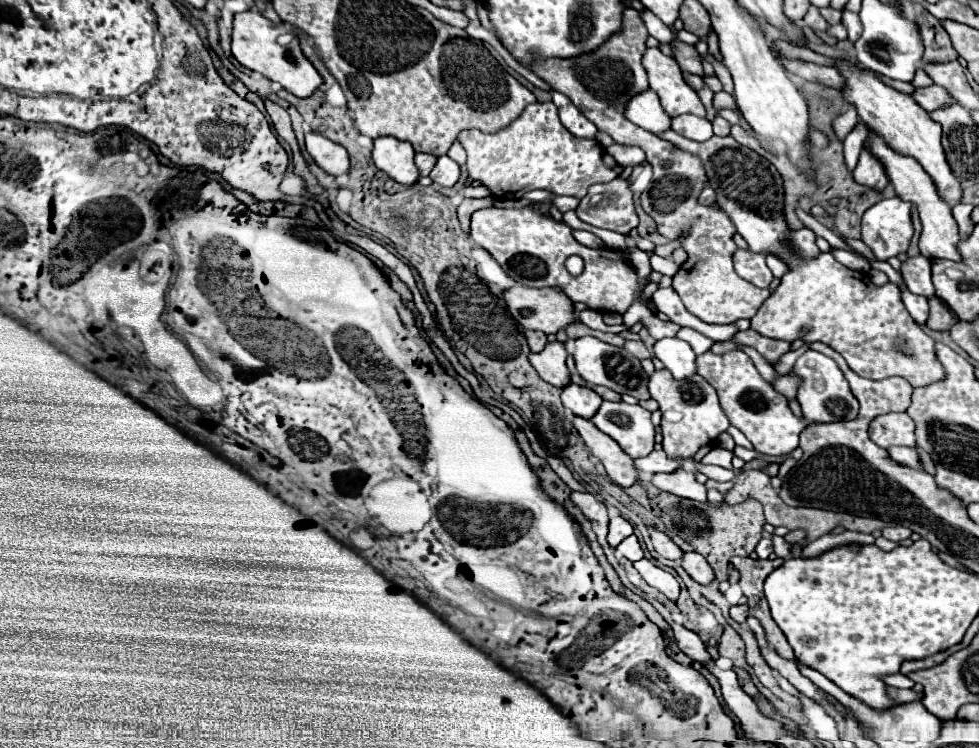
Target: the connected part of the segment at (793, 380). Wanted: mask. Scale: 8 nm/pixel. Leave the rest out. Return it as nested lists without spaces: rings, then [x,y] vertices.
[[[793,372],[791,374],[779,374],[773,382],[773,388],[779,390],[787,400],[795,400],[797,398],[797,386],[799,386],[799,376],[795,376]]]

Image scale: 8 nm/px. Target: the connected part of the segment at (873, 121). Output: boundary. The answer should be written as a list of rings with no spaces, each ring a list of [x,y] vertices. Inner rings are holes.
[[[839,62],[837,68],[843,72],[847,80],[847,86],[843,88],[847,102],[857,106],[859,118],[869,126],[869,130],[873,130],[877,136],[883,136],[883,142],[893,152],[915,158],[923,166],[923,170],[933,178],[939,196],[949,206],[955,206],[957,202],[961,202],[961,196],[963,196],[961,180],[951,172],[951,166],[947,164],[947,156],[941,144],[941,128],[931,120],[929,112],[923,112],[923,108],[911,96],[885,86],[869,72],[855,70],[849,62]]]

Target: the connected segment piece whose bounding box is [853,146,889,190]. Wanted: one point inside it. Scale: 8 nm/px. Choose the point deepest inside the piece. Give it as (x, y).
(868, 172)

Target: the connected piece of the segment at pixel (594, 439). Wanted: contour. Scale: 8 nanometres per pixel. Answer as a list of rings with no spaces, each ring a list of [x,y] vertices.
[[[573,416],[571,424],[581,434],[583,442],[591,450],[591,454],[601,460],[601,464],[605,466],[605,470],[613,482],[617,482],[621,486],[631,486],[637,480],[637,474],[633,468],[633,458],[627,456],[619,448],[619,444],[615,444],[613,438],[599,432],[599,428],[595,428],[595,424],[591,420]]]

